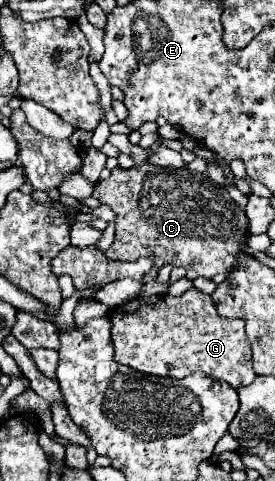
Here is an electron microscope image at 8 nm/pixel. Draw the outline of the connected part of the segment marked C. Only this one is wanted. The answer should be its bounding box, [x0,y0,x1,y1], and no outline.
[92,163,248,281]

